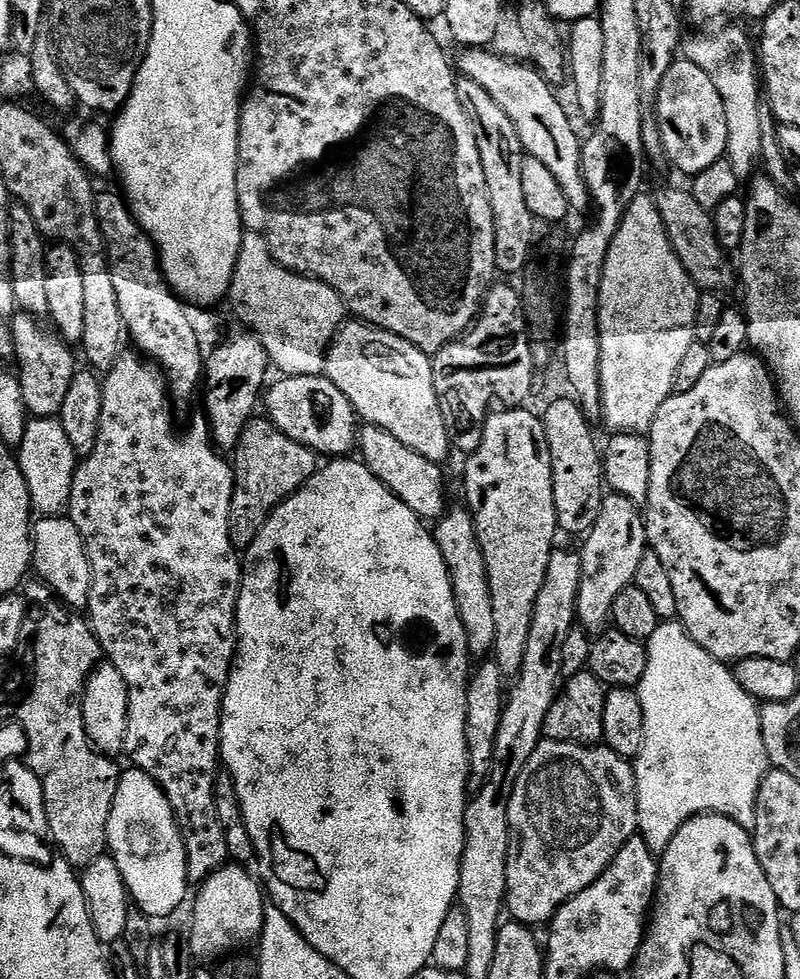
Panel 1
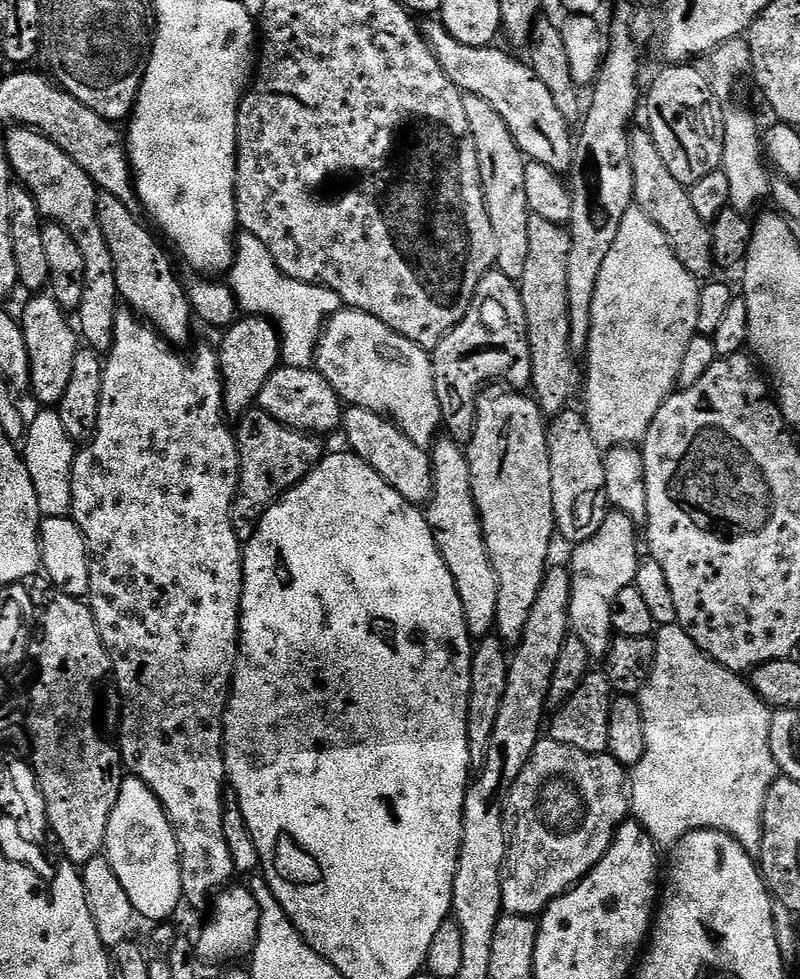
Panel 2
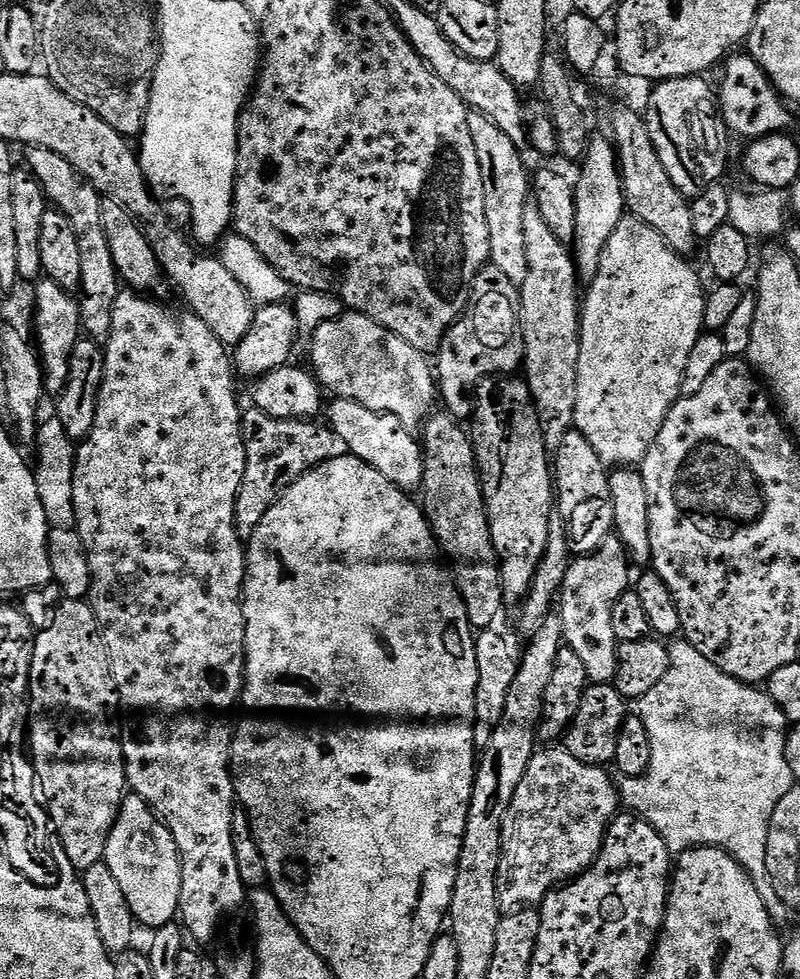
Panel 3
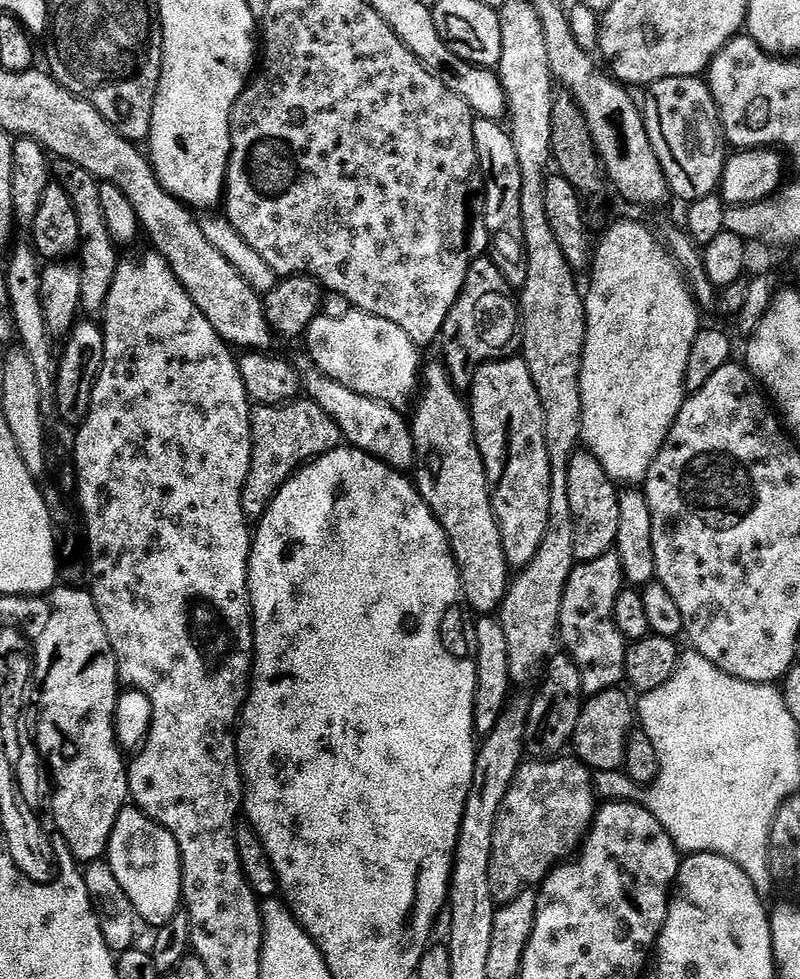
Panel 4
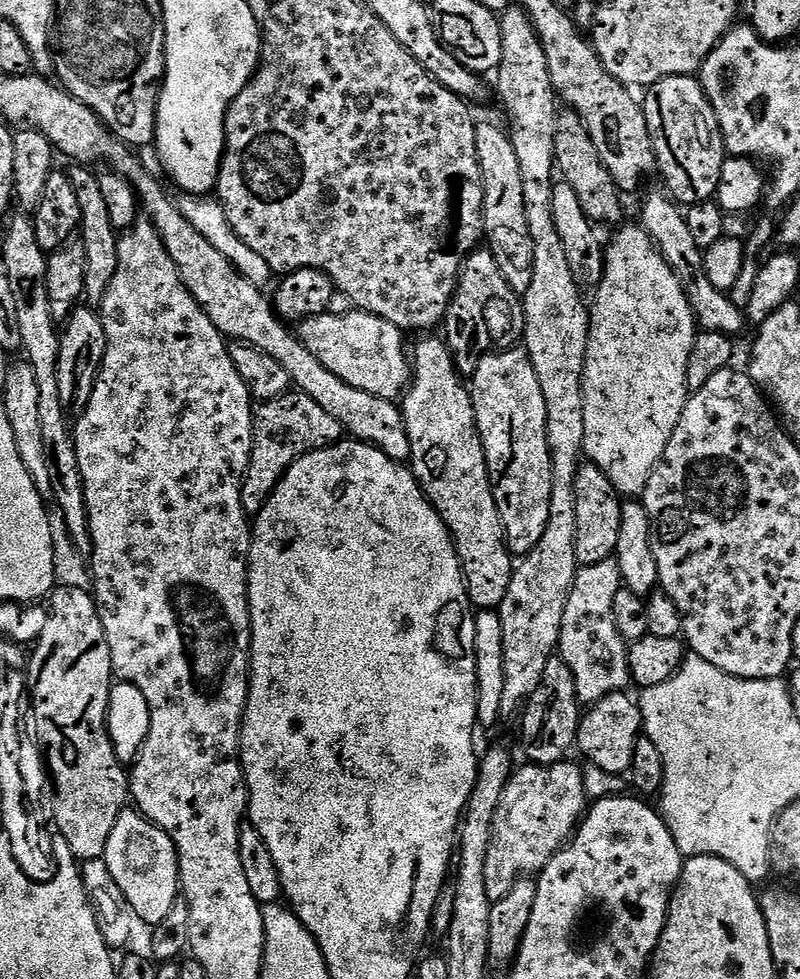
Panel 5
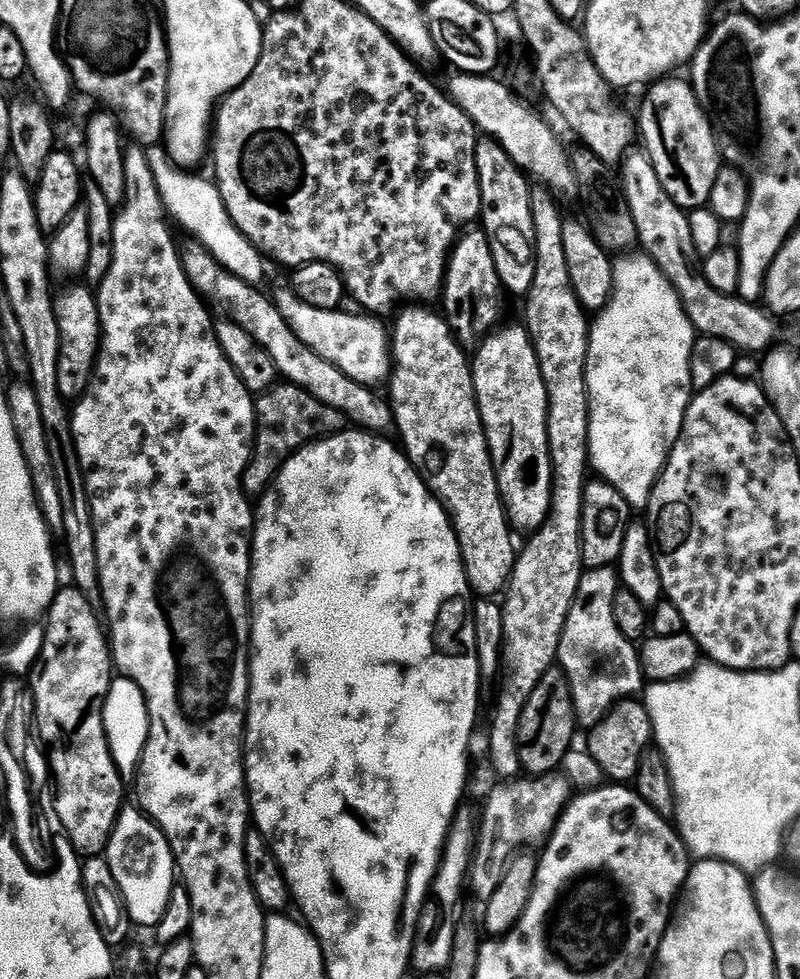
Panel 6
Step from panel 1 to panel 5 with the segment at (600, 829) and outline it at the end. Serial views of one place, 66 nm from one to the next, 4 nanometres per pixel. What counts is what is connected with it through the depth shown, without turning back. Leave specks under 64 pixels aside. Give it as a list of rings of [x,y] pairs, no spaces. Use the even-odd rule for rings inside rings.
[[[561,762],[558,764],[525,763],[525,768],[517,767],[508,779],[506,790],[502,794],[502,802],[498,802],[498,810],[494,814],[494,826],[490,838],[490,850],[486,862],[486,894],[493,902],[506,898],[513,886],[521,878],[532,878],[543,872],[546,865],[554,859],[560,849],[571,841],[581,820],[586,815],[590,797],[584,781],[585,773],[580,773],[576,764]]]

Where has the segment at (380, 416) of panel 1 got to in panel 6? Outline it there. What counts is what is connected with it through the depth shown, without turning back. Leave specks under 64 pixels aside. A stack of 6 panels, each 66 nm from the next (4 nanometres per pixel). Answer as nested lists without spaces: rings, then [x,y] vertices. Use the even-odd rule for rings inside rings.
[[[288,294],[285,300],[279,301],[280,312],[288,320],[288,324],[298,334],[302,342],[314,354],[326,358],[346,378],[354,378],[354,382],[377,386],[389,379],[394,367],[394,348],[390,343],[390,332],[379,324],[372,314],[351,316],[334,308],[315,308],[301,302],[295,294]]]

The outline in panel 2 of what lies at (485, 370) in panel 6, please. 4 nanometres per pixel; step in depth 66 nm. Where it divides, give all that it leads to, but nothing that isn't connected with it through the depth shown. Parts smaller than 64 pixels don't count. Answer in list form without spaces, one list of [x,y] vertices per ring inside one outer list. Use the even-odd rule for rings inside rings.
[[[499,382],[485,387],[476,402],[476,429],[472,431],[472,438],[466,445],[474,502],[478,506],[486,538],[486,550],[490,554],[494,574],[498,574],[498,614],[495,631],[500,640],[508,646],[515,646],[524,639],[530,610],[534,610],[534,598],[538,598],[544,574],[550,567],[548,551],[552,548],[552,536],[554,540],[557,535],[546,417],[535,399],[531,395],[524,395],[528,394]]]

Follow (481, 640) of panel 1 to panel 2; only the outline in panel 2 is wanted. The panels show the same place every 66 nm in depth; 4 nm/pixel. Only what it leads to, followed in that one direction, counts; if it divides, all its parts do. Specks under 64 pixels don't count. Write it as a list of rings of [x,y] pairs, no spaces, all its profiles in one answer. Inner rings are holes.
[[[440,438],[433,443],[430,455],[432,458],[432,499],[426,505],[428,525],[434,534],[434,542],[454,578],[458,598],[462,598],[468,632],[473,638],[491,637],[496,626],[496,615],[498,614],[498,574],[494,574],[494,566],[490,560],[490,554],[486,550],[486,538],[482,530],[478,506],[474,502],[468,453],[455,440]]]

